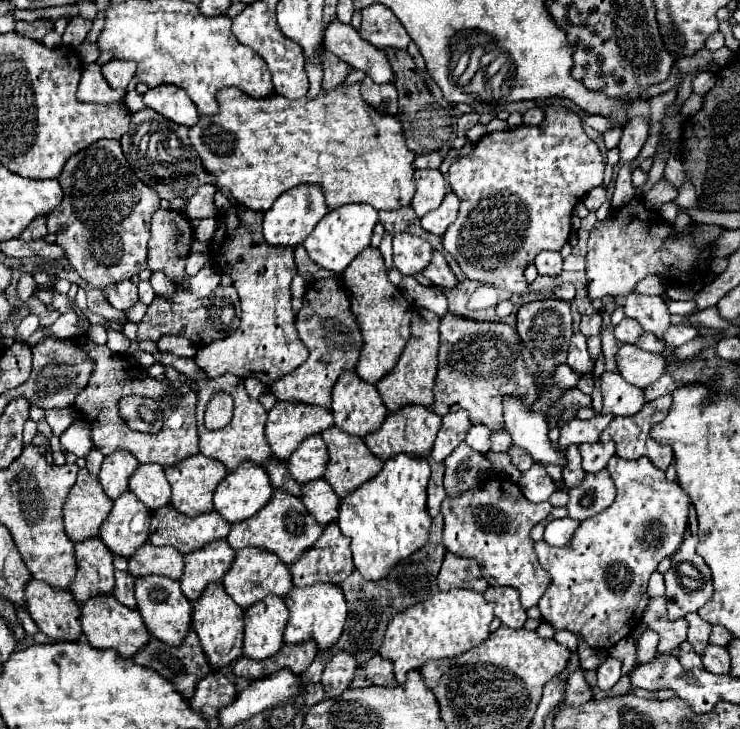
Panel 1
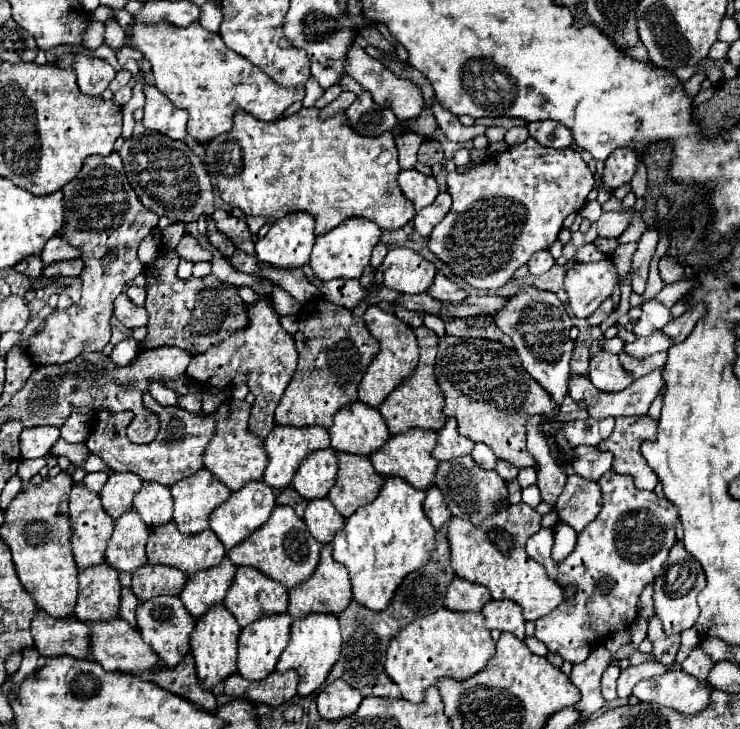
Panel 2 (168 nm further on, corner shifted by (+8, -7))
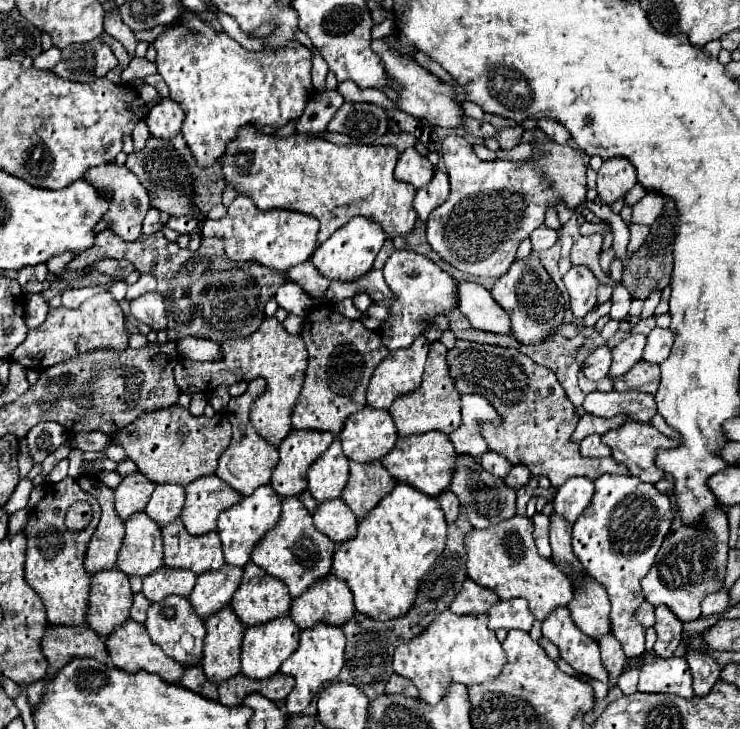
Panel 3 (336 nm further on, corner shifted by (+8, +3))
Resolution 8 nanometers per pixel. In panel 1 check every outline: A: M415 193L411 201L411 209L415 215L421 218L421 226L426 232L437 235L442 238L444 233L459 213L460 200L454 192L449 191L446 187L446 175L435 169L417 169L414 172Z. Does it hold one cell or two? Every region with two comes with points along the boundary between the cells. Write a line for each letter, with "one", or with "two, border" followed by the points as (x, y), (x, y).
A: two, border (448, 190), (439, 205), (421, 218)

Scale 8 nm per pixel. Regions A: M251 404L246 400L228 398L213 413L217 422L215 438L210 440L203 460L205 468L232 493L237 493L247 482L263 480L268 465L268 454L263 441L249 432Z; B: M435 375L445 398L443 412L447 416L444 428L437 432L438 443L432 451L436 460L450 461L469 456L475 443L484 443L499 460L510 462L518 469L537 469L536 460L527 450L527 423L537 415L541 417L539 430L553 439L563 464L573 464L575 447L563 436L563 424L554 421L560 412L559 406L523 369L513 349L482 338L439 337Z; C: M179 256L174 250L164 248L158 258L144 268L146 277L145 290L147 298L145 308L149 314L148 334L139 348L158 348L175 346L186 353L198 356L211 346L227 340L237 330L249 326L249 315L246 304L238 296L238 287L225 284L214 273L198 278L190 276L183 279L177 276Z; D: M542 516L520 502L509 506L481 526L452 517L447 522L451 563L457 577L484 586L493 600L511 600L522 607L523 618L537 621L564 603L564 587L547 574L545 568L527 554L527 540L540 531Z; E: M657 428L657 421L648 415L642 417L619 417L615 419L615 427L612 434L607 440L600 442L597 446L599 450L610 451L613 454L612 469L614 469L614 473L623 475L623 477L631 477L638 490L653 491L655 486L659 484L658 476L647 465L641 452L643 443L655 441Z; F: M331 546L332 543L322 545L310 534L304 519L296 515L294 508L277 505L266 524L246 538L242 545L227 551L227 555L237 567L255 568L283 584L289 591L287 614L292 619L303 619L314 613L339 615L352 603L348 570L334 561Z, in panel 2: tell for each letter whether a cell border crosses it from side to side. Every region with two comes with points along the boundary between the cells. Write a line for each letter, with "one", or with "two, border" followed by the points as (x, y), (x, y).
A: one
B: two, border (447, 417), (452, 416), (456, 420), (458, 432), (468, 437), (474, 443)
C: one
D: one
E: one
F: two, border (323, 545), (319, 561), (312, 575), (289, 591)

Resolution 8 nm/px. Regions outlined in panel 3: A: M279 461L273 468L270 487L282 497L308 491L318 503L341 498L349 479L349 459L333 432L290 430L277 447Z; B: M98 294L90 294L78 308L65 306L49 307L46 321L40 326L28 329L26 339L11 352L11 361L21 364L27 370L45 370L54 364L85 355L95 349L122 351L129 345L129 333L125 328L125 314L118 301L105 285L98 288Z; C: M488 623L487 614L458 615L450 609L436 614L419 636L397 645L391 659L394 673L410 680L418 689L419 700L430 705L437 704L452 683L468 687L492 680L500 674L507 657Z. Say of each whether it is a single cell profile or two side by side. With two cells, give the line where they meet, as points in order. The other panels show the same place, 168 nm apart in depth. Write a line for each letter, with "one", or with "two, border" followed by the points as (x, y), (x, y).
A: two, border (335, 436), (325, 450), (307, 468), (305, 473), (307, 490)
B: one
C: one

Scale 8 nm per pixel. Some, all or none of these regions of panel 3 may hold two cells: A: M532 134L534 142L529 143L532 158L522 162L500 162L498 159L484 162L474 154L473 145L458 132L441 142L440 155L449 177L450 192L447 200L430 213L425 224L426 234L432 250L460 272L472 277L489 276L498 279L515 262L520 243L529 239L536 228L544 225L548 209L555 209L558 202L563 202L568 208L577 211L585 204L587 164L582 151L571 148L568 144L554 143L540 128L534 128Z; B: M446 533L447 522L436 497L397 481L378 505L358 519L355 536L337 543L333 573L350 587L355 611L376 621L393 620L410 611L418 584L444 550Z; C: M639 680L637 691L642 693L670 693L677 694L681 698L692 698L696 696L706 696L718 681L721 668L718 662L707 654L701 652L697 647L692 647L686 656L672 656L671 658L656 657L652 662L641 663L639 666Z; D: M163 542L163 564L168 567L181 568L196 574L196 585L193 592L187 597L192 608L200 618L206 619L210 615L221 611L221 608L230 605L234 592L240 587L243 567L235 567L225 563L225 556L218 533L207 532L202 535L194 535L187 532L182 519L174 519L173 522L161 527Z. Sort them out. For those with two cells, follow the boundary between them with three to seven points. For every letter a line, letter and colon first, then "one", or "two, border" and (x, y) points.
A: one
B: one
C: two, border (685, 657), (691, 676), (695, 694)
D: two, border (225, 563), (217, 569), (202, 571), (196, 575)

